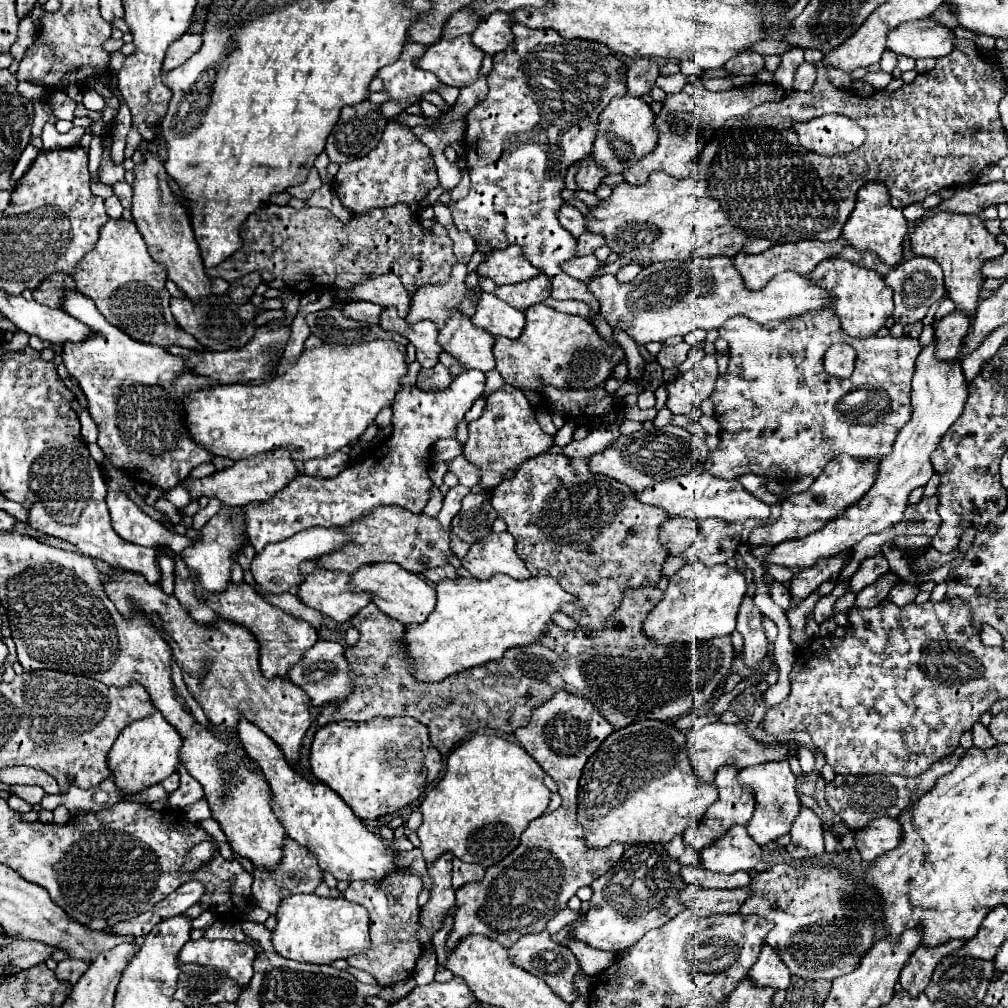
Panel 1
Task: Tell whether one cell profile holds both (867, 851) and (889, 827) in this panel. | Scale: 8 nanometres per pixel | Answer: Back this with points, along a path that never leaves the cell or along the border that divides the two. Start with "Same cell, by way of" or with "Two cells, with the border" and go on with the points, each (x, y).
Same cell, by way of (873, 851), (877, 835)

